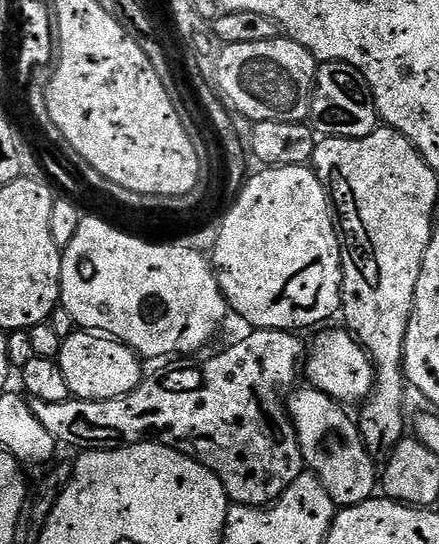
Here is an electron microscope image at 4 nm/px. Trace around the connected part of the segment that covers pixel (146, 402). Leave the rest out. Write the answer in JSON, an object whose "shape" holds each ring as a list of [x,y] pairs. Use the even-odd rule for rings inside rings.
{"shape":[[[253,328],[248,332],[250,334],[242,342],[227,347],[222,354],[217,354],[214,358],[199,363],[198,366],[173,366],[170,370],[157,370],[154,374],[146,373],[142,377],[141,383],[123,396],[115,396],[111,400],[83,400],[82,398],[70,396],[66,402],[60,402],[59,404],[47,404],[38,398],[29,398],[29,407],[35,412],[39,424],[43,424],[43,428],[47,428],[47,432],[51,432],[54,443],[60,444],[62,442],[65,446],[74,446],[74,451],[84,452],[86,450],[118,450],[120,446],[130,446],[140,442],[158,442],[191,456],[199,464],[203,464],[211,472],[215,472],[215,476],[219,476],[219,480],[227,492],[230,503],[239,506],[264,508],[276,502],[281,493],[287,488],[291,488],[291,484],[295,484],[295,480],[300,474],[306,473],[307,470],[301,445],[297,439],[297,427],[293,419],[289,417],[286,403],[277,399],[277,393],[280,390],[285,390],[288,386],[294,385],[293,387],[296,387],[298,385],[298,383],[296,384],[297,374],[299,378],[299,371],[302,369],[303,359],[307,354],[307,346],[304,346],[297,339],[300,337],[291,330],[259,330]]]}

